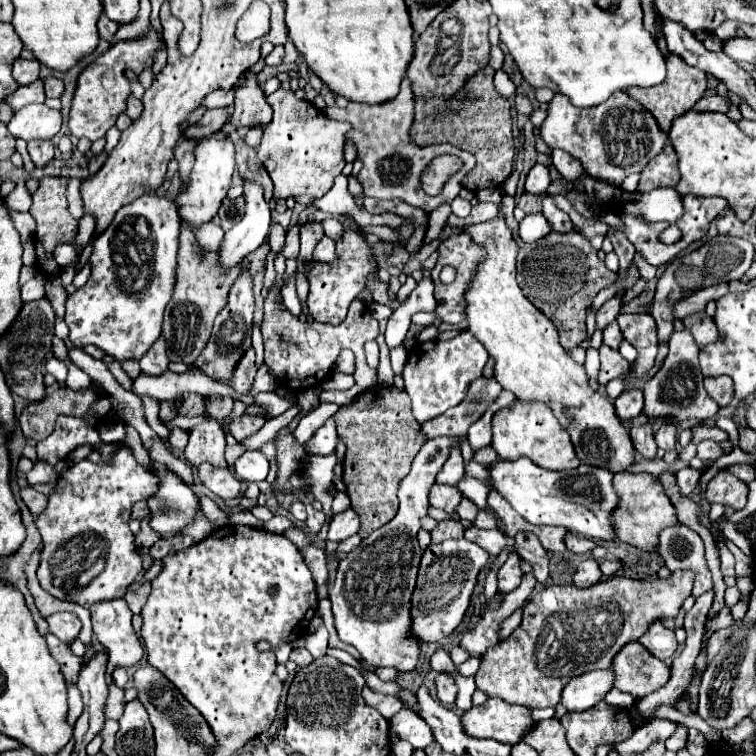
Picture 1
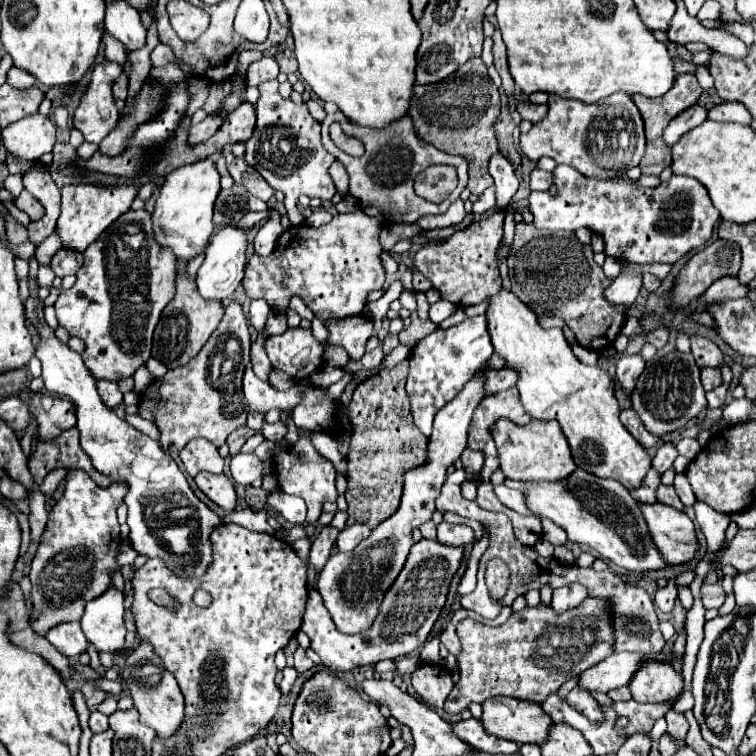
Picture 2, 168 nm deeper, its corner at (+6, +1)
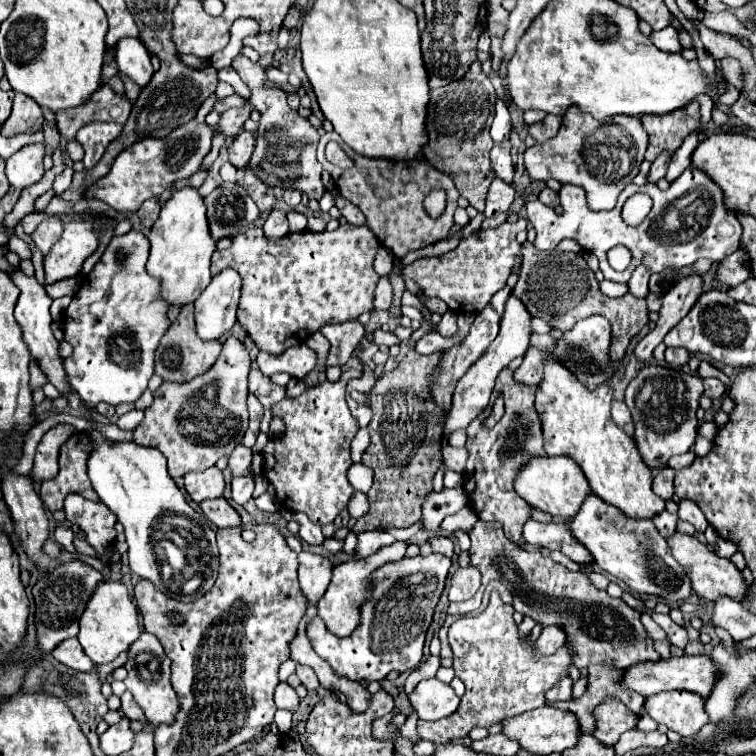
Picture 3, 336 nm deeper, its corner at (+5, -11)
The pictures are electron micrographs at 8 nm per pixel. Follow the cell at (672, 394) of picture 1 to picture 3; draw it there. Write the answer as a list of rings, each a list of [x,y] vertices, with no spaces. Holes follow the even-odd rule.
[[[645,364],[625,390],[625,404],[635,422],[635,444],[645,464],[655,470],[663,468],[675,454],[689,452],[697,436],[697,408],[703,394],[703,380],[675,368]]]

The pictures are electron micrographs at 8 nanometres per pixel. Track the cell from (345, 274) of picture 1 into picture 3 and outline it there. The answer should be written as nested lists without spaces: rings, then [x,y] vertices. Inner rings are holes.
[[[339,226],[335,232],[285,234],[277,240],[265,238],[261,228],[249,228],[233,238],[227,250],[215,252],[211,258],[211,274],[217,276],[225,268],[235,268],[243,280],[237,320],[241,328],[253,338],[255,346],[269,354],[281,354],[291,344],[305,342],[325,324],[355,320],[359,314],[373,310],[373,292],[379,276],[373,272],[373,258],[379,250],[379,240],[367,226]]]

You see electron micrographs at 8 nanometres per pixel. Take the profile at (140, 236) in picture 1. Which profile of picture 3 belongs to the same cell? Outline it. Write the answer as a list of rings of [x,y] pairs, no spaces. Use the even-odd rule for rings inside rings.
[[[133,230],[125,236],[115,236],[65,312],[65,340],[73,346],[73,354],[63,360],[63,368],[69,388],[79,394],[85,408],[93,408],[99,402],[117,406],[139,400],[155,372],[155,350],[169,328],[169,308],[159,300],[159,284],[147,276],[147,252],[149,240],[141,232]]]

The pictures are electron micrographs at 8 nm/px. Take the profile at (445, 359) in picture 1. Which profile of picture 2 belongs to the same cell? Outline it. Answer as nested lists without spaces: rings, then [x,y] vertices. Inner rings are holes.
[[[476,316],[470,320],[464,320],[448,330],[434,330],[430,336],[420,340],[412,354],[408,356],[410,372],[406,382],[406,396],[410,400],[410,410],[414,424],[430,436],[432,420],[440,408],[444,408],[458,392],[474,378],[474,374],[482,368],[484,362],[494,354],[490,336],[486,332],[486,318]]]

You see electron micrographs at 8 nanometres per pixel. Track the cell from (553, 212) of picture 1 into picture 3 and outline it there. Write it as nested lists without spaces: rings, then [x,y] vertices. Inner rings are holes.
[[[689,166],[667,192],[661,192],[655,184],[635,186],[629,184],[611,212],[595,212],[585,202],[585,190],[575,184],[563,184],[561,192],[563,214],[555,214],[553,208],[545,206],[539,200],[527,202],[527,218],[537,232],[535,246],[539,250],[555,250],[557,244],[565,238],[575,240],[583,250],[595,254],[601,262],[601,272],[605,280],[611,282],[627,282],[635,270],[635,264],[643,260],[653,272],[663,272],[665,268],[683,268],[695,264],[699,258],[711,258],[713,262],[721,262],[725,256],[733,254],[739,248],[741,240],[741,224],[737,216],[725,206],[723,190],[699,168]],[[633,194],[649,194],[653,200],[653,208],[647,218],[639,226],[629,226],[621,218],[623,204]],[[613,246],[625,246],[631,252],[631,264],[627,270],[617,272],[607,262],[607,252]]]

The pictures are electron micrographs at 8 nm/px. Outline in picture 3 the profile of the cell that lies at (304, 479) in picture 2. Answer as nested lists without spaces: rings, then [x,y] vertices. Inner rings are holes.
[[[347,368],[337,382],[325,380],[297,398],[283,398],[271,408],[273,416],[285,422],[285,432],[271,438],[261,450],[265,476],[275,486],[277,502],[283,508],[303,512],[319,526],[333,522],[355,494],[347,480],[347,470],[353,464],[349,446],[359,430],[359,422],[351,416],[345,402],[345,386],[351,378],[361,378],[361,374],[361,370]]]

